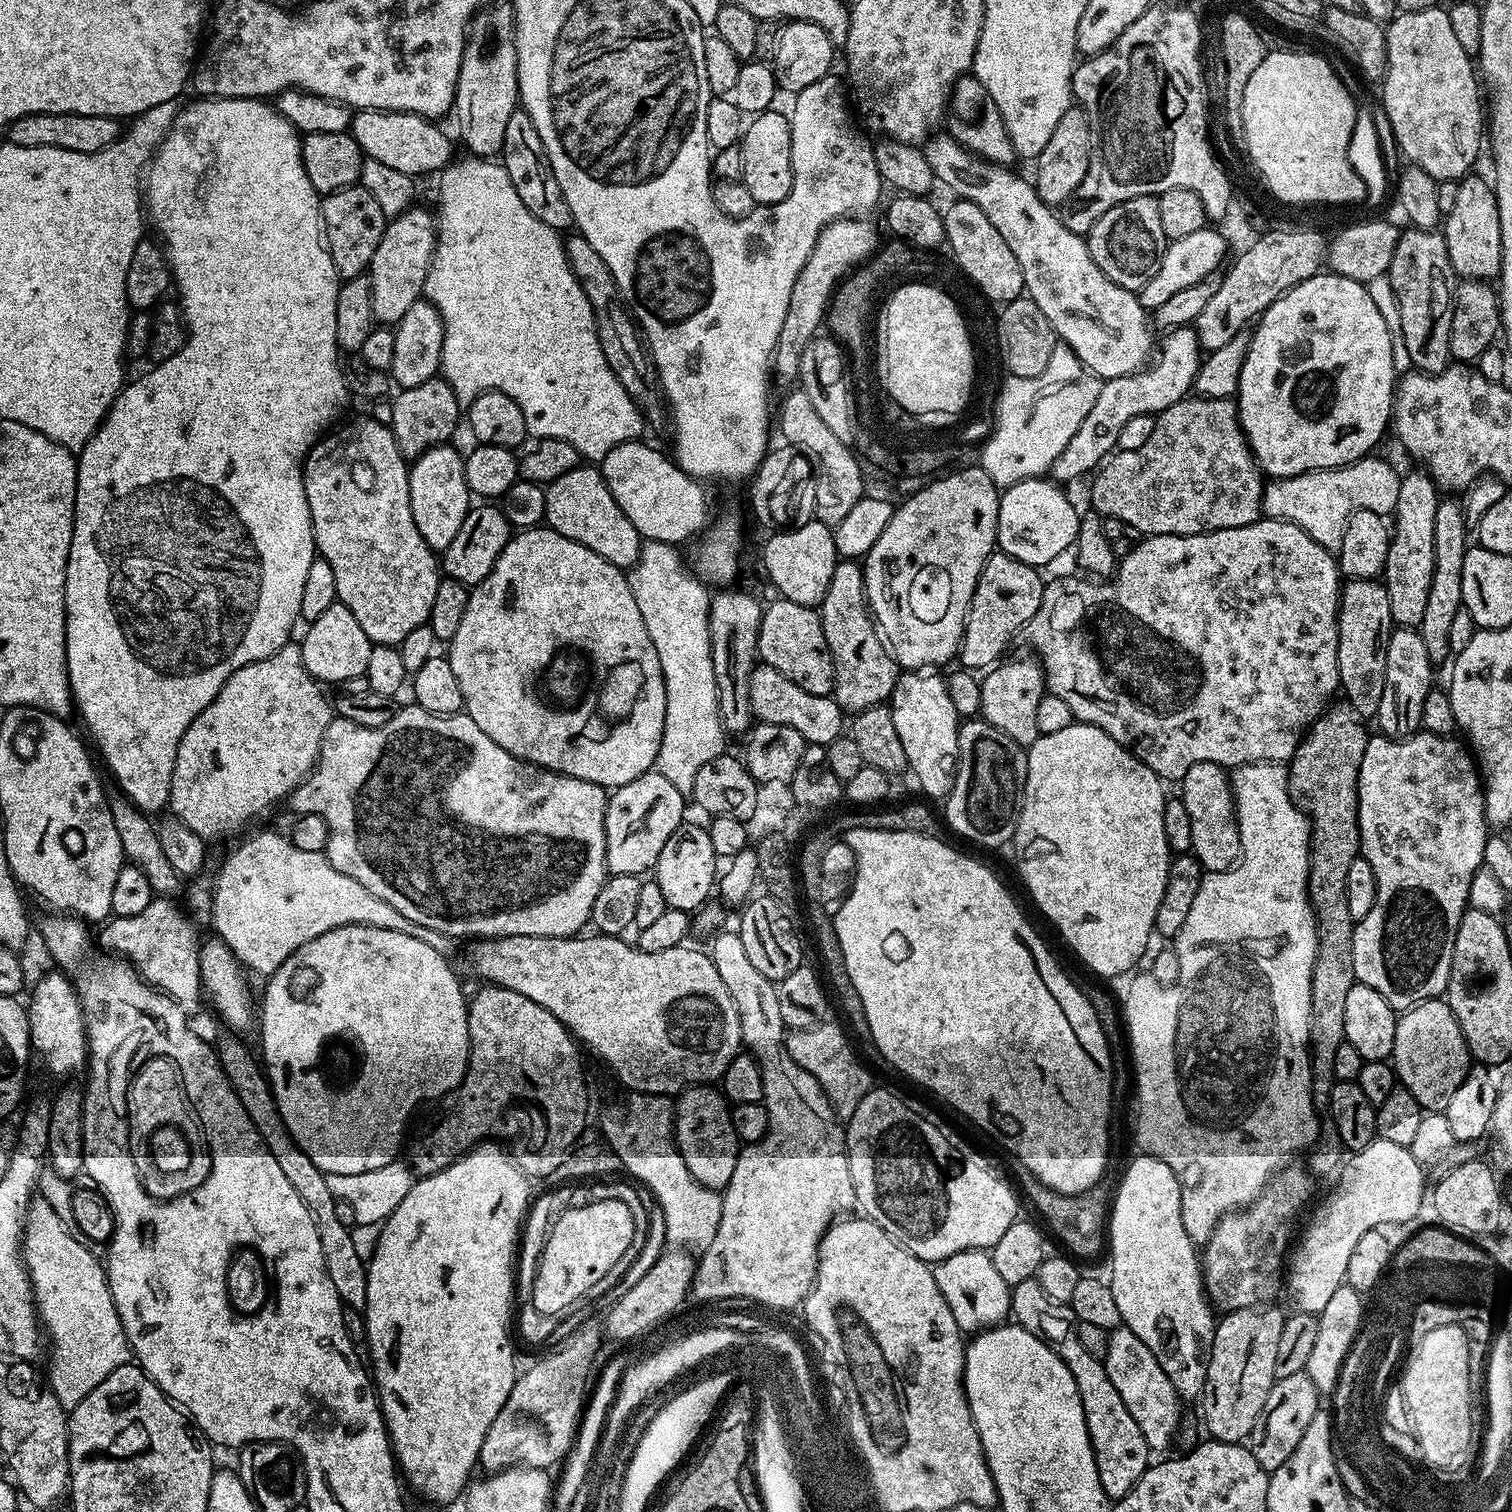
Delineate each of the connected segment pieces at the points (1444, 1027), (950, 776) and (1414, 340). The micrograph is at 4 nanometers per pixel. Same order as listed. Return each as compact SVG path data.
M1443 999L1423 1000L1397 1019L1390 1060L1396 1069L1397 1081L1414 1094L1421 1108L1443 1110L1450 1098L1454 1098L1454 1090L1462 1086L1468 1073L1470 1053L1462 1030Z
M932 670L905 671L896 681L890 697L890 707L894 730L898 730L902 750L906 750L910 772L916 775L916 780L920 783L921 790L929 796L929 801L943 802L948 799L954 786L962 717L954 710L954 702L950 702L945 677L935 676L936 674Z
M1409 227L1401 231L1398 246L1394 246L1394 258L1386 273L1396 295L1398 314L1402 317L1402 342L1406 342L1406 354L1410 354L1415 371L1427 372L1430 376L1445 372L1452 360L1450 318L1457 275L1450 256L1439 231Z

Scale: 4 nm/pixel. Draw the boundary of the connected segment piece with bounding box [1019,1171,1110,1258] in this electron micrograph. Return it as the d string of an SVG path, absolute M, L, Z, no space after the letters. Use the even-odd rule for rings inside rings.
M1021 1171L1019 1175L1021 1184L1019 1184L1019 1187L1022 1189L1022 1192L1022 1187L1024 1187L1024 1192L1028 1195L1028 1200L1032 1203L1033 1210L1041 1216L1039 1219L1042 1221L1043 1227L1050 1233L1051 1239L1053 1236L1065 1248L1061 1248L1065 1253L1081 1258L1080 1256L1096 1256L1100 1251L1105 1251L1106 1221L1110 1216L1110 1188L1108 1192L1107 1183L1101 1182L1096 1184L1093 1188L1086 1190L1082 1194L1058 1194L1058 1190L1050 1190L1050 1186L1038 1182L1034 1178L1034 1174Z

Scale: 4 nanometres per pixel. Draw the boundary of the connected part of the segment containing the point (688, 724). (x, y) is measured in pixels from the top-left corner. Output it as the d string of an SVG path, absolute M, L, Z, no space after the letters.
M644 542L640 545L638 562L627 573L628 585L638 602L638 611L642 613L642 622L646 622L646 634L658 650L658 662L662 666L664 685L666 686L666 722L660 749L656 755L655 771L662 774L680 792L691 793L694 777L698 770L710 762L710 758L725 755L724 723L720 720L720 707L714 678L712 661L712 643L710 642L710 606L712 596L709 585L695 575L691 567L684 565L680 557L681 549L675 544Z

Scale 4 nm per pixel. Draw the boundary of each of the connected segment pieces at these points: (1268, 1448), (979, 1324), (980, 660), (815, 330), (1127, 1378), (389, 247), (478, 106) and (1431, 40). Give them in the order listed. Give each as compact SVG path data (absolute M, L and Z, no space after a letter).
M1307 1371L1290 1374L1290 1378L1277 1380L1266 1398L1266 1406L1262 1406L1262 1414L1258 1414L1258 1422L1254 1422L1254 1430L1246 1441L1247 1447L1252 1449L1254 1458L1258 1458L1258 1466L1262 1466L1265 1472L1271 1474L1274 1470L1278 1470L1278 1466L1282 1466L1282 1462L1286 1462L1286 1458L1294 1454L1298 1442L1302 1442L1302 1434L1306 1434L1306 1426L1310 1426L1314 1414L1321 1411L1320 1400L1322 1400L1321 1393L1316 1391L1314 1382L1310 1382Z
M971 1248L935 1261L932 1277L938 1282L938 1290L942 1290L942 1298L946 1298L946 1306L950 1306L950 1314L954 1314L954 1322L958 1322L961 1333L979 1334L1009 1319L1012 1311L1010 1286L1002 1282L987 1251Z
M993 551L982 566L982 574L974 586L968 612L964 616L964 633L958 653L959 667L969 670L991 669L1005 655L1003 652L1011 646L1012 639L1023 633L1030 618L1034 618L1034 613L1038 611L1038 606L1042 606L1044 585L1039 571L1029 561L1006 558L1004 552Z
M868 218L835 220L818 234L814 250L810 258L806 258L806 266L802 266L798 282L794 282L794 290L790 290L790 307L786 309L786 319L782 322L782 331L778 334L778 342L774 346L770 380L775 387L777 384L778 387L787 389L799 381L802 350L806 350L808 343L815 340L821 331L836 285L849 272L859 268L877 247L876 228Z
M1121 1326L1111 1329L1103 1362L1106 1374L1110 1374L1110 1382L1114 1382L1114 1387L1118 1389L1122 1402L1126 1402L1126 1410L1130 1410L1134 1422L1138 1422L1138 1430L1142 1430L1142 1438L1146 1438L1149 1449L1156 1453L1170 1447L1182 1401L1166 1370L1158 1366L1158 1358L1150 1354L1150 1346L1146 1346L1146 1342L1142 1342L1142 1338L1138 1338L1138 1334L1134 1334L1129 1328Z
M413 206L385 223L382 242L374 250L367 275L372 281L372 319L380 326L394 326L424 296L426 274L436 249L437 221L424 208Z
M511 3L492 4L479 9L468 25L462 66L458 70L454 117L460 123L460 136L473 156L492 158L503 149L510 114L518 110L518 50L516 11Z
M1437 6L1430 10L1418 10L1417 12L1400 12L1387 25L1386 35L1386 58L1388 65L1384 71L1384 79L1382 87L1384 87L1384 112L1388 115L1388 124L1392 127L1392 136L1396 139L1398 147L1404 151L1404 156L1408 159L1409 165L1426 170L1426 174L1430 174L1430 178L1434 178L1437 182L1446 180L1455 180L1457 182L1464 179L1473 171L1472 168L1476 164L1476 159L1480 156L1480 143L1486 140L1486 108L1480 105L1480 88L1482 90L1481 81L1478 79L1477 69L1474 67L1473 57L1466 50L1462 50L1462 46L1458 42L1458 37L1454 35L1454 29L1450 27L1450 18L1447 11L1443 7Z

